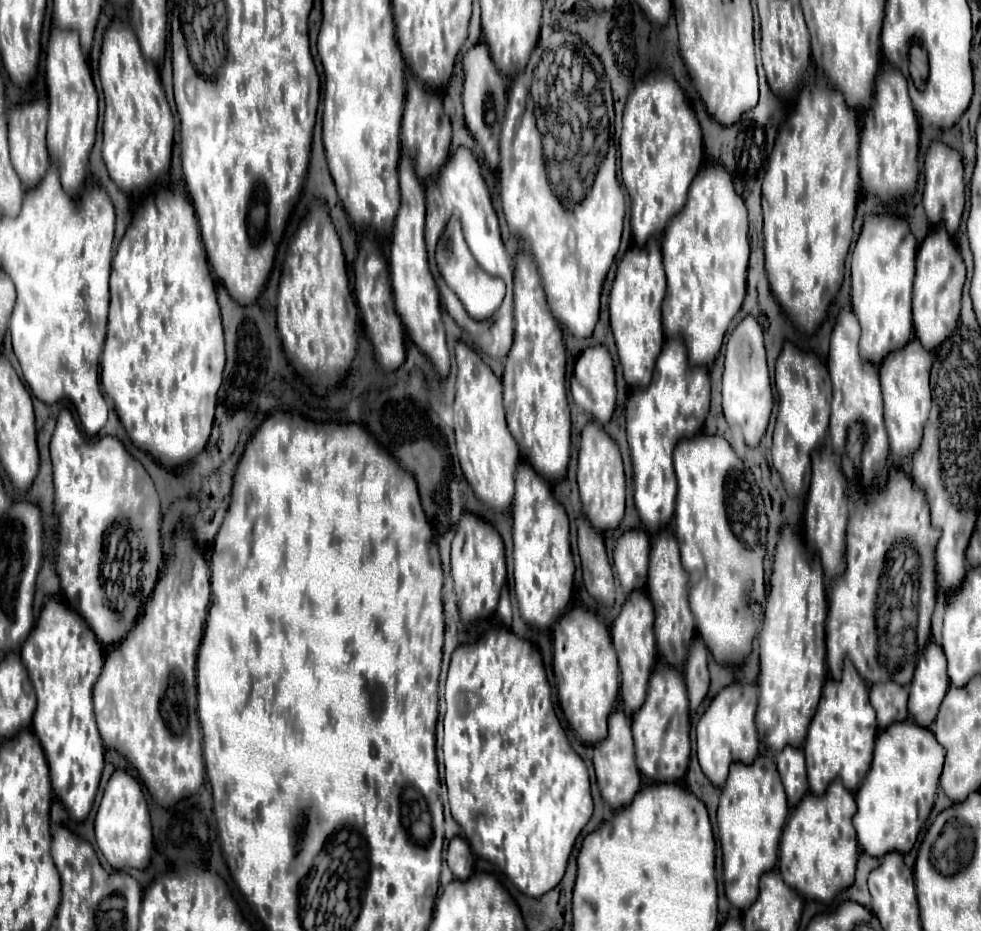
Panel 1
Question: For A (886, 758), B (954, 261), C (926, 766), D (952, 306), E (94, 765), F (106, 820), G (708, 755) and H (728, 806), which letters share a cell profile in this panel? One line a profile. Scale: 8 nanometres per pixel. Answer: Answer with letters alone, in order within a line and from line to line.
A C
B D
E
F
G
H

